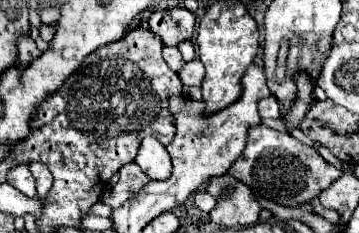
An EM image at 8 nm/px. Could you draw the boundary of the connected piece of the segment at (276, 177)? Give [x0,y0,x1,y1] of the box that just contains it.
[229,124,343,206]

